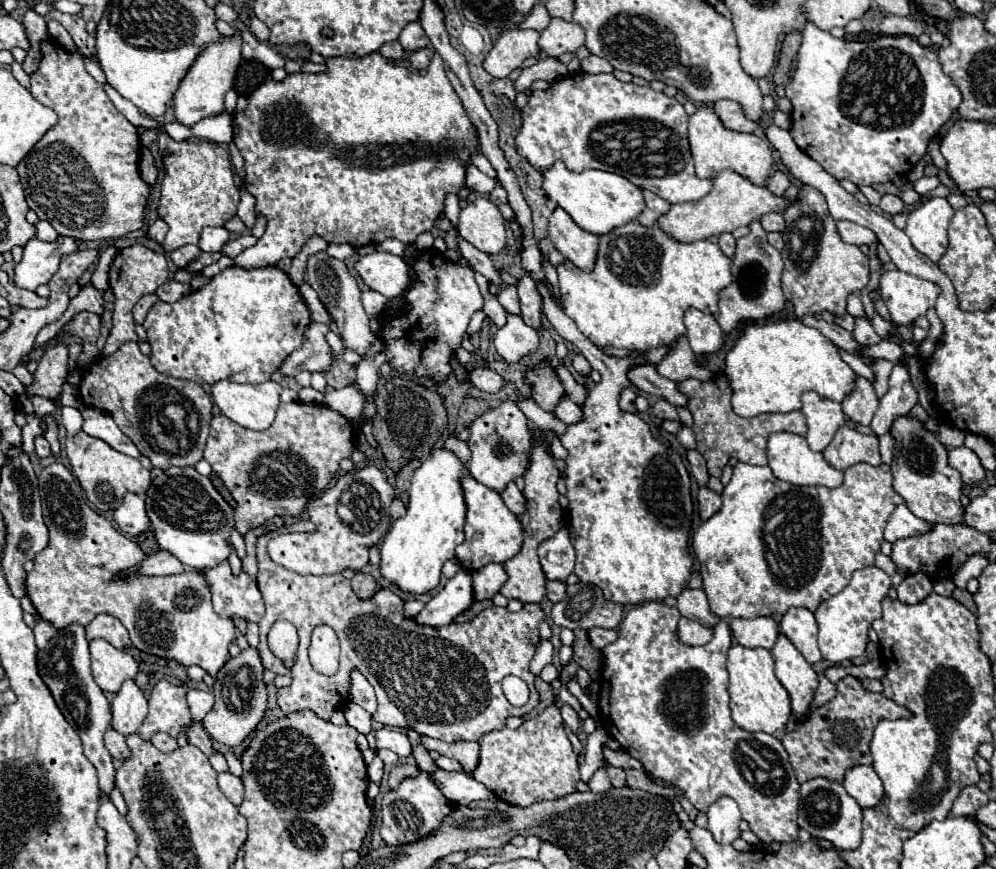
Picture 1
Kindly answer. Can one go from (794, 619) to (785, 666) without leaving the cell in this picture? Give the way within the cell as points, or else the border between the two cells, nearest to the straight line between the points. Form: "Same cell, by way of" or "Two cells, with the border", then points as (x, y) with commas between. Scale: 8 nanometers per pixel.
Two cells, with the border (779, 633), (786, 635), (796, 646), (796, 649), (802, 653), (804, 659), (812, 664)

